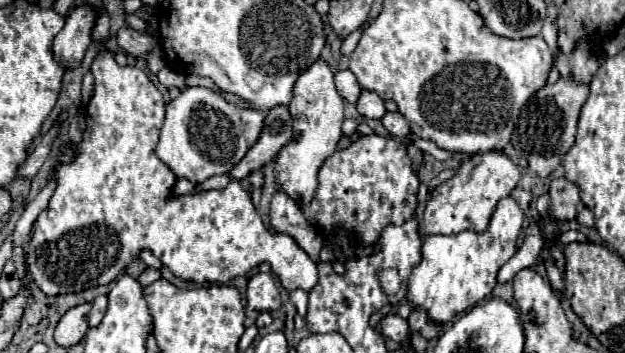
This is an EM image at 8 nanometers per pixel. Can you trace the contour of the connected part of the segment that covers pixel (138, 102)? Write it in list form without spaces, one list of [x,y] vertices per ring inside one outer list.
[[[100,49],[92,61],[90,71],[94,75],[94,93],[86,107],[88,127],[82,135],[82,141],[74,147],[74,159],[70,163],[58,163],[54,167],[54,195],[48,207],[34,221],[28,247],[24,251],[26,269],[44,295],[54,297],[78,293],[98,285],[108,285],[122,271],[126,271],[144,249],[160,257],[164,267],[168,267],[176,277],[184,281],[228,283],[234,277],[246,275],[262,261],[266,261],[272,265],[272,273],[288,291],[310,291],[316,287],[316,263],[298,247],[298,243],[290,235],[272,235],[262,225],[262,219],[252,203],[250,193],[236,179],[232,179],[222,191],[212,189],[186,197],[172,195],[172,189],[178,179],[172,169],[156,157],[154,151],[160,127],[164,123],[164,99],[142,69],[134,65],[122,67],[116,63],[110,51]]]

